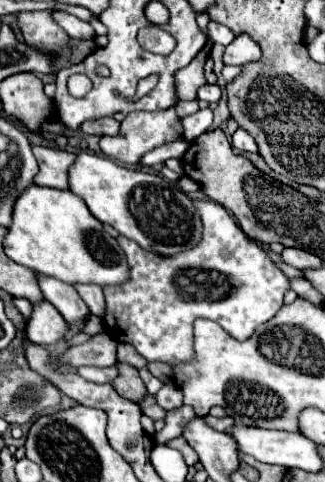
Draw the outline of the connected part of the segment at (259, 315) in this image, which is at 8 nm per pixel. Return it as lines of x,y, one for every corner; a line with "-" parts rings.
193,199
193,205
203,223
203,237
189,251
163,257
159,253
145,251
127,237
117,237
127,257
129,281
125,285
113,285
103,289
107,307
103,315
103,327
117,343
131,343
147,361
161,361
173,365
175,361
191,359
195,317
211,319
219,323
227,333
243,341
249,337
251,331
269,321
283,307
283,295
285,291
289,291
289,279
275,267
275,263
259,245
247,239
235,219
219,203

